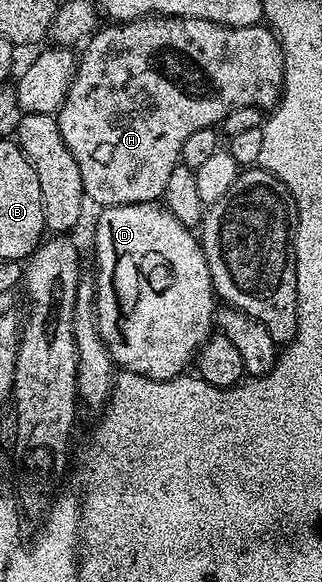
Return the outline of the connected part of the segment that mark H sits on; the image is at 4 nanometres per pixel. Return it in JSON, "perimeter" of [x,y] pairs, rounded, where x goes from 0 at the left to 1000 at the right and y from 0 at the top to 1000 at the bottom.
{"perimeter":[[[460,27],[441,34],[345,38],[335,48],[311,46],[267,70],[270,84],[242,98],[233,112],[233,131],[224,134],[208,167],[177,191],[189,237],[202,237],[202,251],[214,251],[214,265],[239,271],[239,292],[252,292],[252,320],[258,335],[304,354],[351,351],[466,351],[491,345],[512,326],[512,311],[537,299],[547,282],[562,275],[562,251],[575,251],[575,237],[612,223],[668,220],[724,189],[748,189],[761,182],[851,187],[879,165],[879,88],[866,77],[866,64],[839,46],[814,40],[758,48],[711,48],[665,41],[624,31],[575,31],[571,27]]]}

